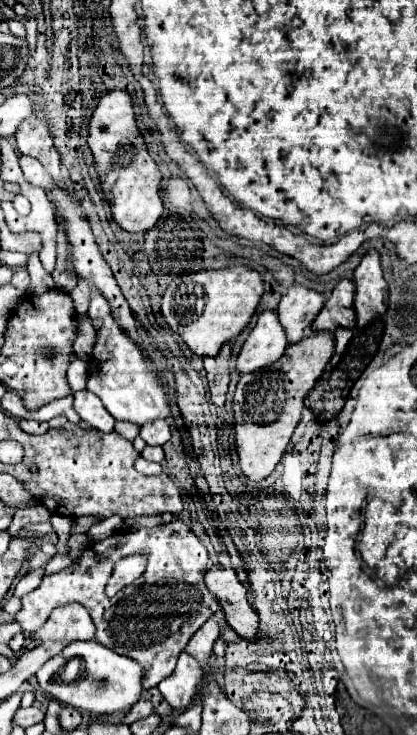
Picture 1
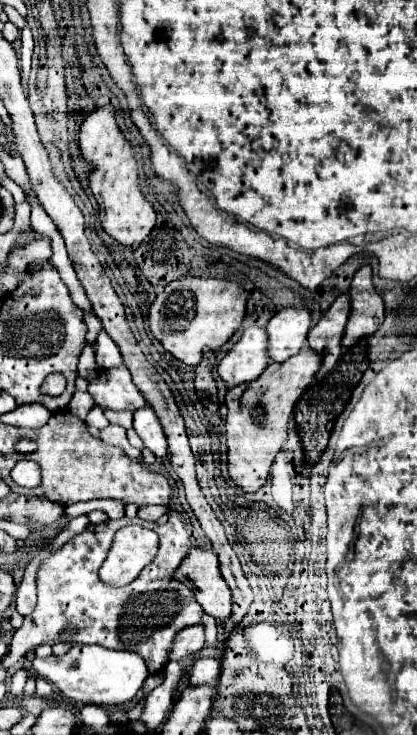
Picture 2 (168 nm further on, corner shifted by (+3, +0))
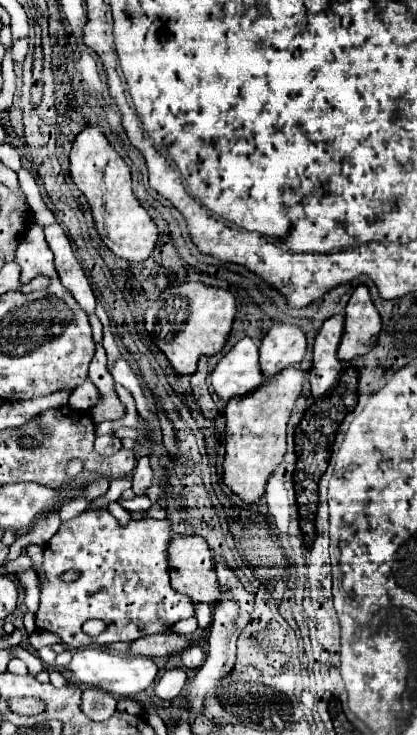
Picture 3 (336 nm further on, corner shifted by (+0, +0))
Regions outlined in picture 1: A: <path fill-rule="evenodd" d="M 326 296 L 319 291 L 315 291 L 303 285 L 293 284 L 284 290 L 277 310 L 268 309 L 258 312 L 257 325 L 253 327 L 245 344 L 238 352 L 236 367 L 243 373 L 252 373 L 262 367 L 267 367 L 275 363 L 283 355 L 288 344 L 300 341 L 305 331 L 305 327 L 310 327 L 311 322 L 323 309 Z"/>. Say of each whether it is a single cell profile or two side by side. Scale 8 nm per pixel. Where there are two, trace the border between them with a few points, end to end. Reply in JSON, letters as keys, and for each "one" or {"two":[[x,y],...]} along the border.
{"A":{"two":[[277,310],[278,321],[286,330],[286,337],[289,343]]}}

